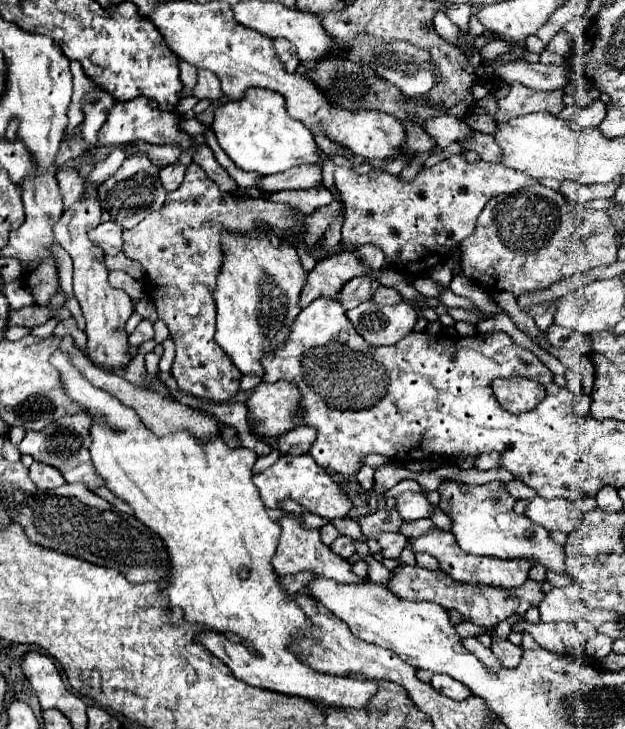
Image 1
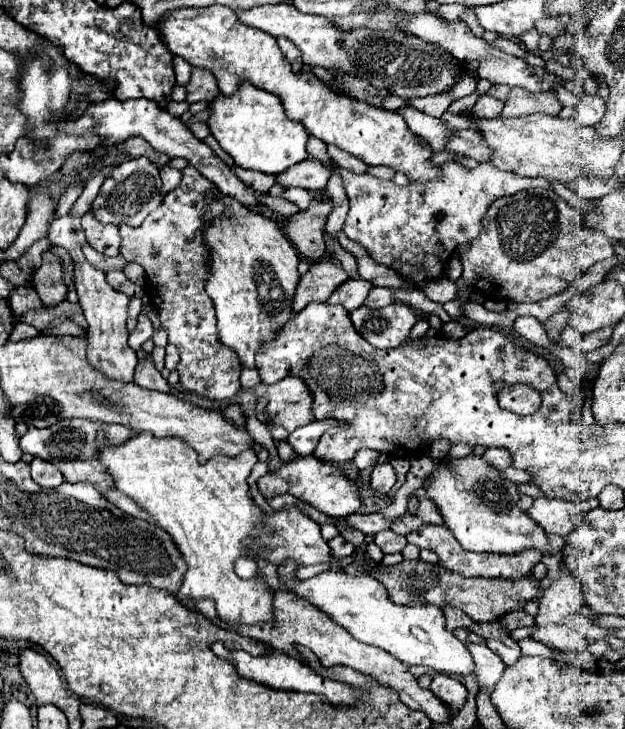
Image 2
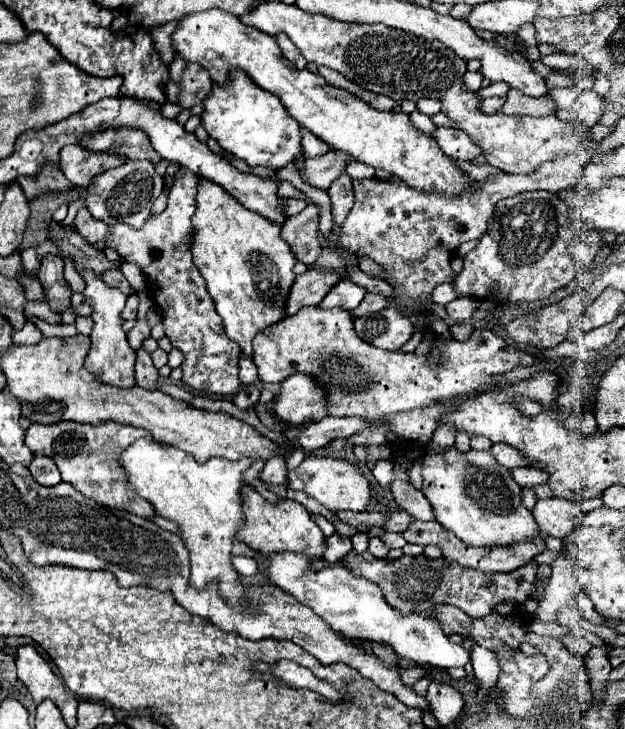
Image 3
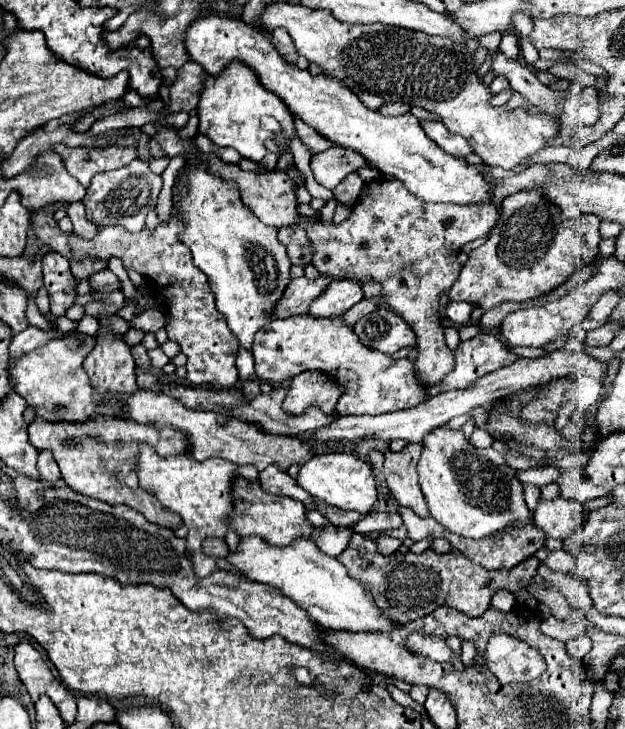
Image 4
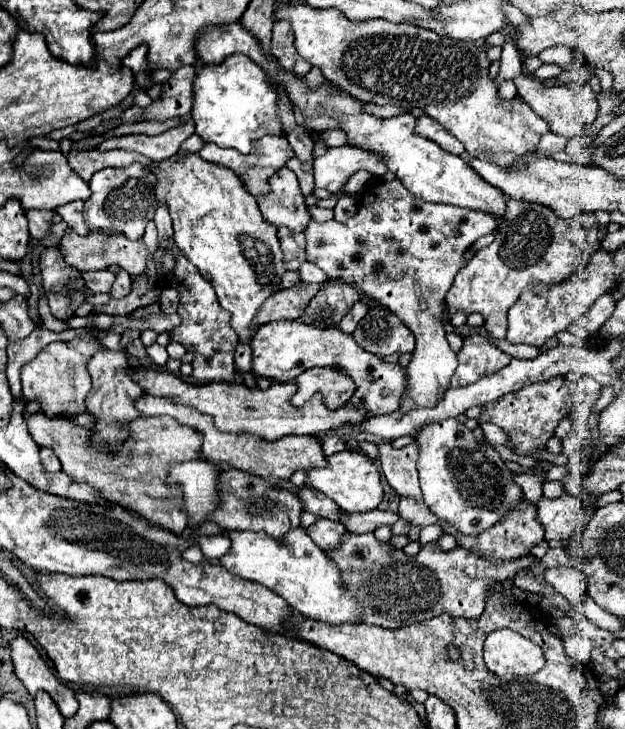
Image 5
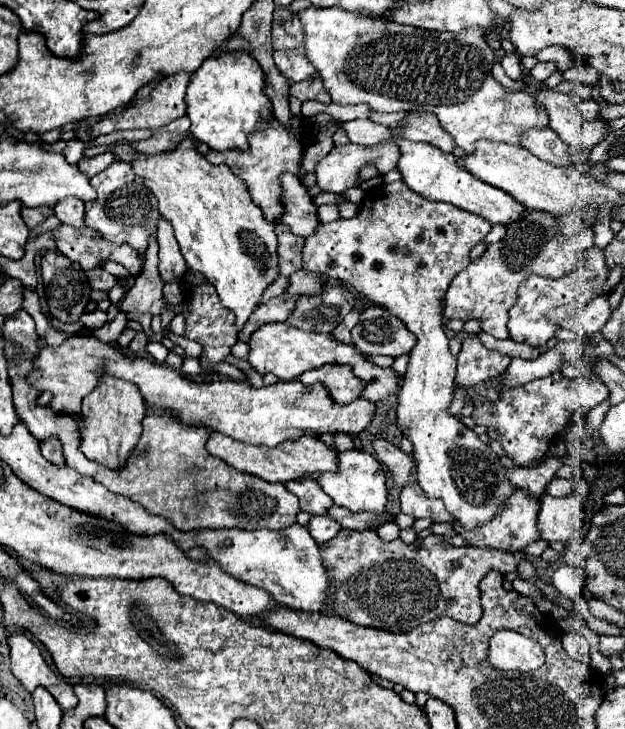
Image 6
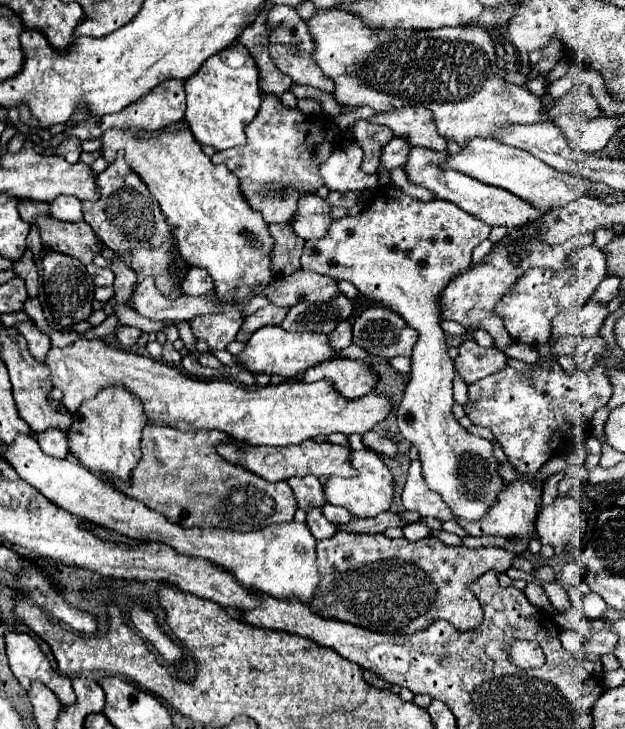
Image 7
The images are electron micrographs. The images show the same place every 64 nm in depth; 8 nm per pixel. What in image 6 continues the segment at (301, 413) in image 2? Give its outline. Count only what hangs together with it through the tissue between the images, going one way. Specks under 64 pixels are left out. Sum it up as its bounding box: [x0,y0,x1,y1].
[298,364,364,404]

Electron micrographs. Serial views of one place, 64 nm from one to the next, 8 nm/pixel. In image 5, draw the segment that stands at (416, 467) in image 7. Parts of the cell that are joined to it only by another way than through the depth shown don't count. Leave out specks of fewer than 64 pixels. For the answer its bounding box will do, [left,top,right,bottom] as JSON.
[398,498,544,560]

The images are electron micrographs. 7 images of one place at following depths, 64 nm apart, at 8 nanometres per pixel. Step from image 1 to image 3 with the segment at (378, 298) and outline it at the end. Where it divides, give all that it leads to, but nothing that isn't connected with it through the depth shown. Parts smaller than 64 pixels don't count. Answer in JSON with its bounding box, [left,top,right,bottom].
[350,294,386,318]

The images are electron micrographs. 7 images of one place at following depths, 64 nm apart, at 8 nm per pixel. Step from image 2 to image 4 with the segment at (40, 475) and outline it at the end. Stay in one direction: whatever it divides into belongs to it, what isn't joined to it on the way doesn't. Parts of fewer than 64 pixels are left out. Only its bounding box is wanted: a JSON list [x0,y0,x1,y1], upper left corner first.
[38,450,60,482]

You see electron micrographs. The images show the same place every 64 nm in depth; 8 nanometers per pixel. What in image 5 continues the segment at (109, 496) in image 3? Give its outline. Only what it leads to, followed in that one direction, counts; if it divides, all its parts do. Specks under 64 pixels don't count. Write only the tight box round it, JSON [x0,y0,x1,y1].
[24,410,204,534]

